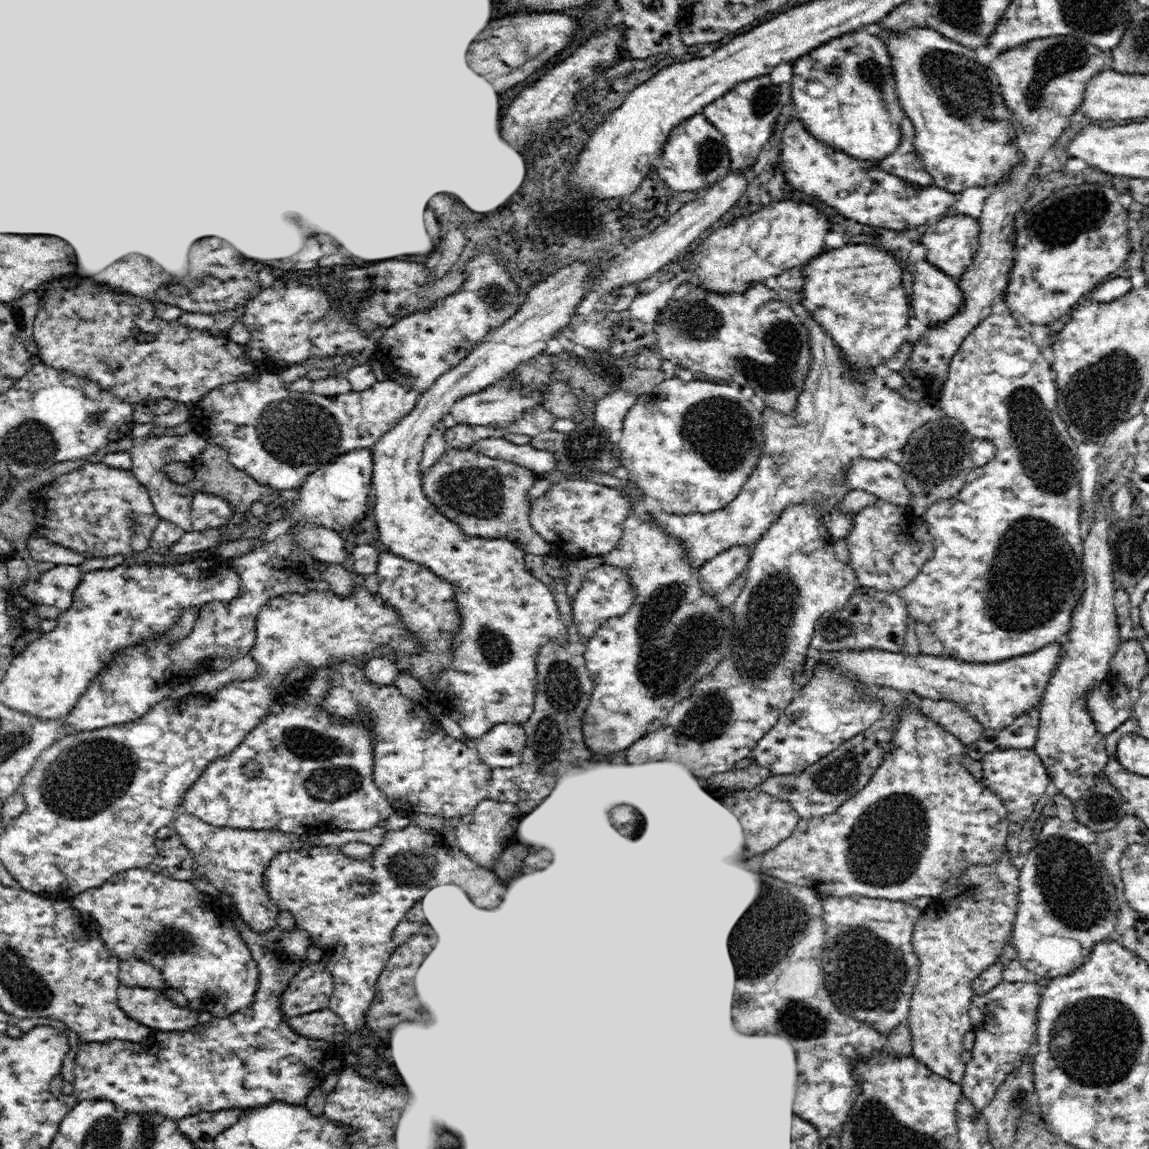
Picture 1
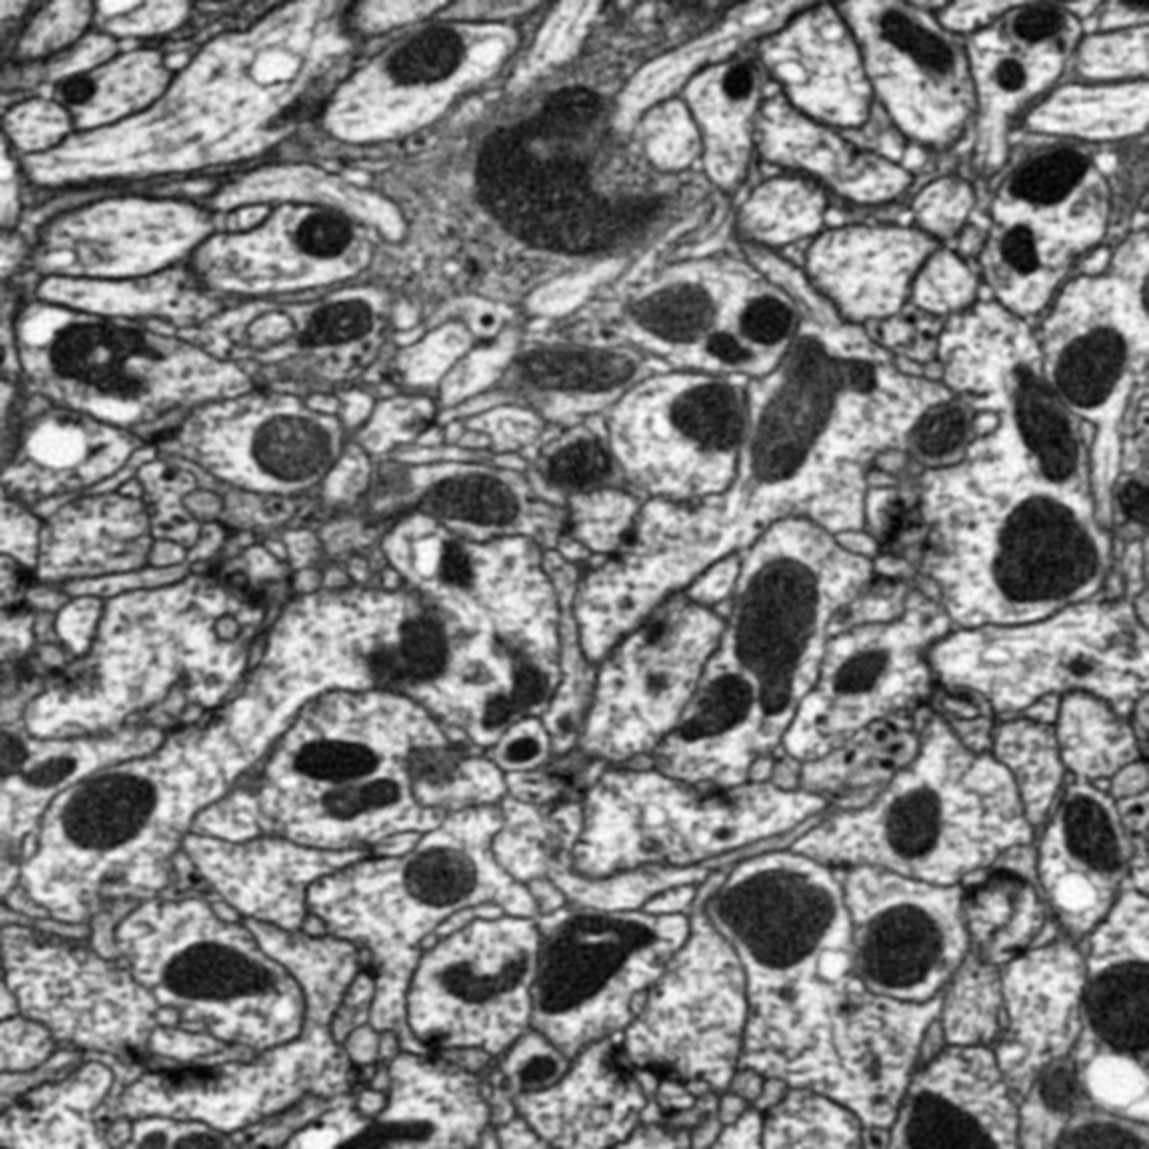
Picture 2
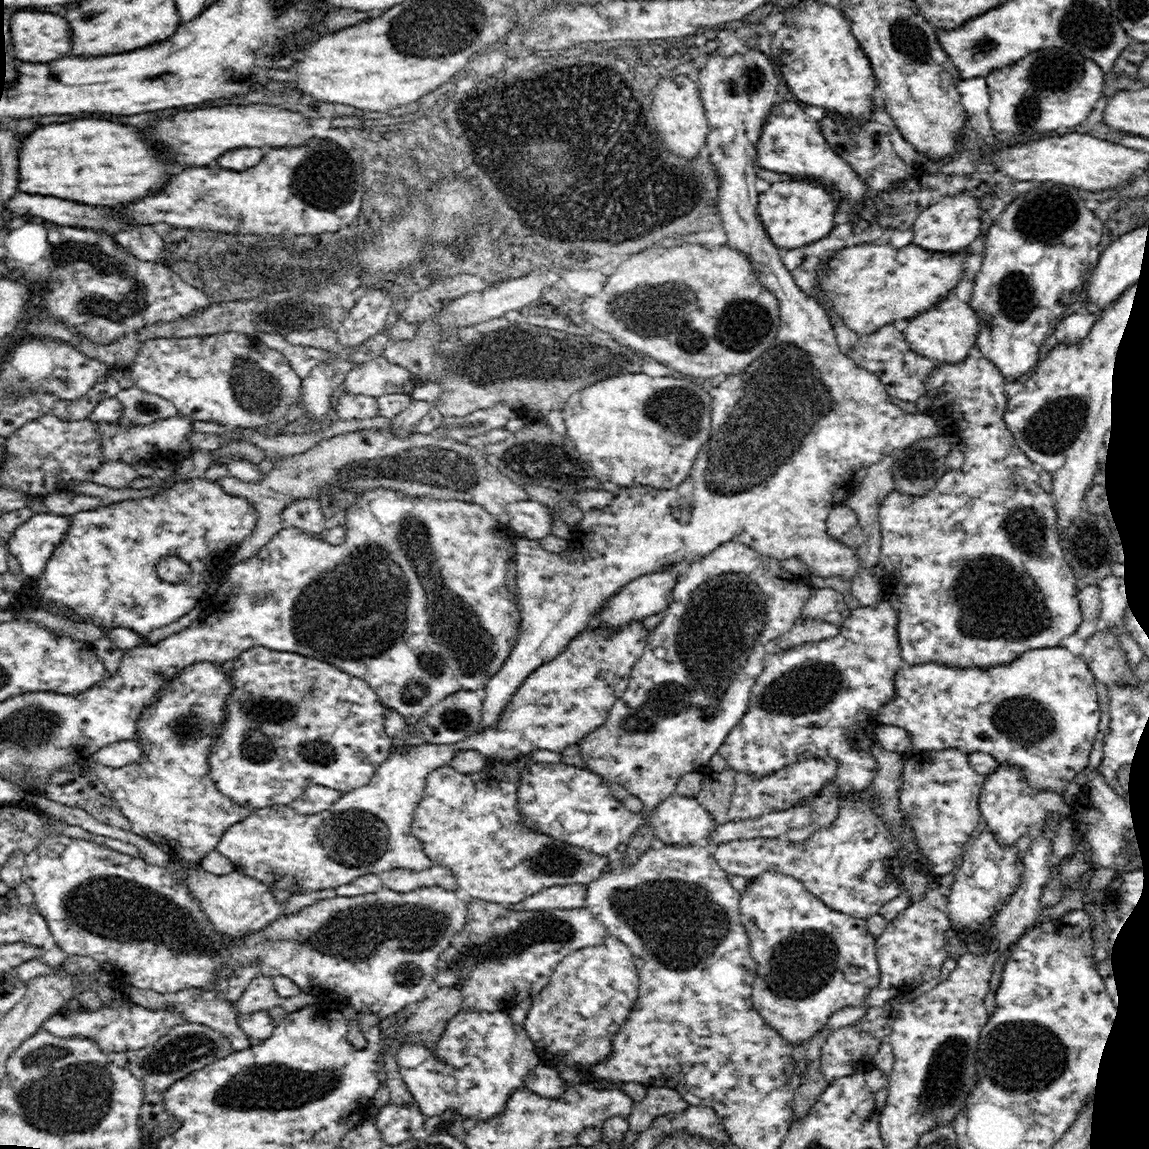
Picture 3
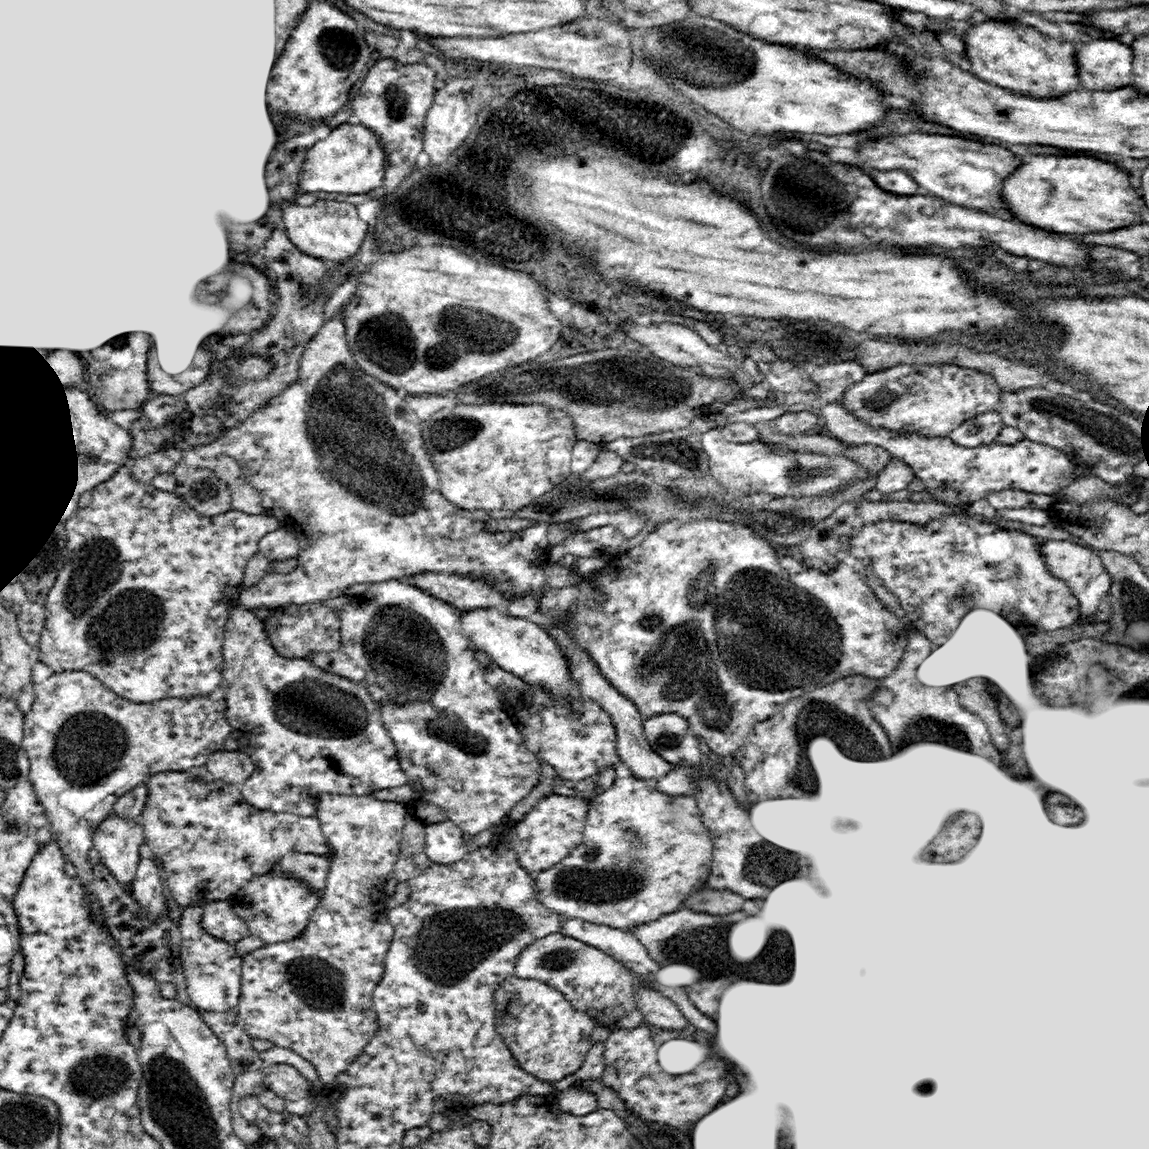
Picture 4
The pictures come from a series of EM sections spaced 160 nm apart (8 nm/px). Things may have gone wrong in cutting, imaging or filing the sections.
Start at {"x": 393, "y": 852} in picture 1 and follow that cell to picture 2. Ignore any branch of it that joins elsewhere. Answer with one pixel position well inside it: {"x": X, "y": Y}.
{"x": 385, "y": 904}

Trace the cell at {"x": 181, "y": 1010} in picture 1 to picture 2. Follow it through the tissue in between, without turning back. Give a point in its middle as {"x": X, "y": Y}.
{"x": 172, "y": 1041}

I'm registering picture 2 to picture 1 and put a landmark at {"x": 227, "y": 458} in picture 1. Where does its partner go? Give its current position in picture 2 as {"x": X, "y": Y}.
{"x": 227, "y": 481}

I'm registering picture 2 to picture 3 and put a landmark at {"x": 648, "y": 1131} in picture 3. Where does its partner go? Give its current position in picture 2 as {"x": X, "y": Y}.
{"x": 774, "y": 1126}

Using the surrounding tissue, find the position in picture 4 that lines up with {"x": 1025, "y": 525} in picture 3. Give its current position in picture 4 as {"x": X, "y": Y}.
{"x": 104, "y": 547}

